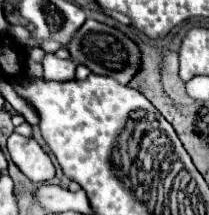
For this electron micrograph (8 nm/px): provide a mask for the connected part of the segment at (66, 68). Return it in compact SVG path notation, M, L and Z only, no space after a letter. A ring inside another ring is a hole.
M46 55L44 61L44 77L52 81L70 81L76 73L76 63L72 59L58 59L54 55Z

